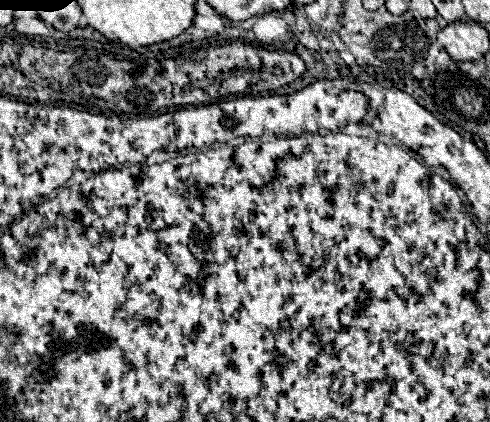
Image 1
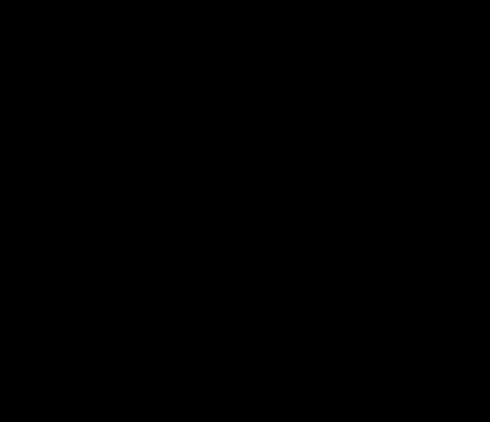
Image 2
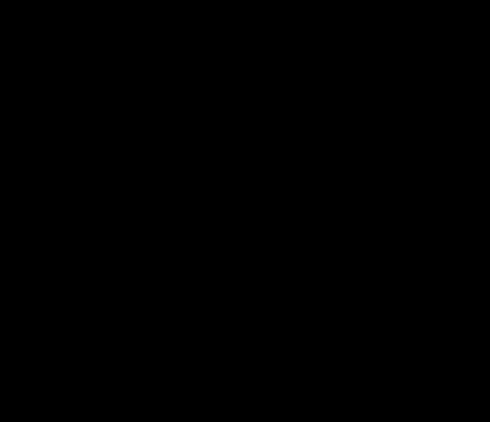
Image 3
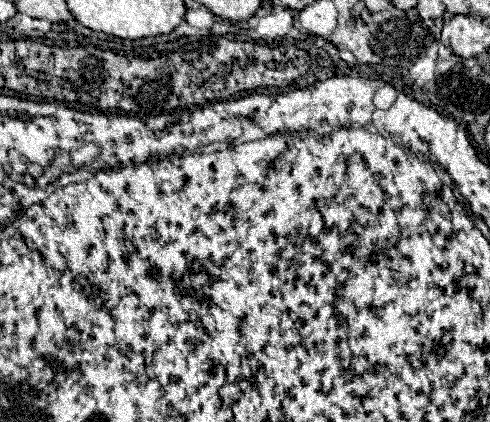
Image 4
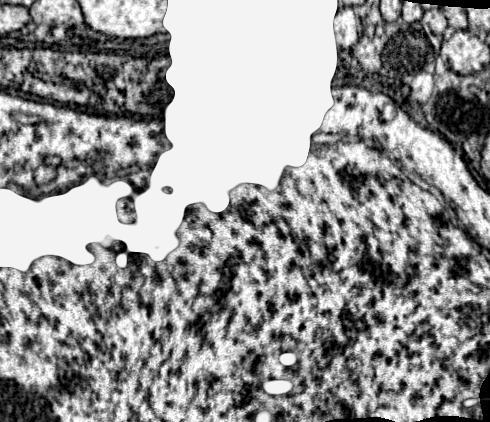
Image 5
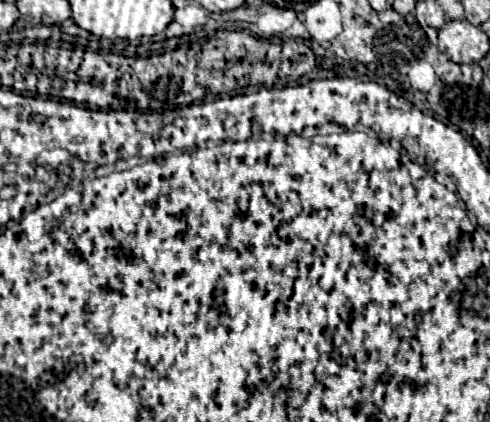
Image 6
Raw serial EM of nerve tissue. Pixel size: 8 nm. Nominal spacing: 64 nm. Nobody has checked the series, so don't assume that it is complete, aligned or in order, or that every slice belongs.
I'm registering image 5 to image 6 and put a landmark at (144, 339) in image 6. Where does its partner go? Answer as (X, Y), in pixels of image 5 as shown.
(143, 352)

